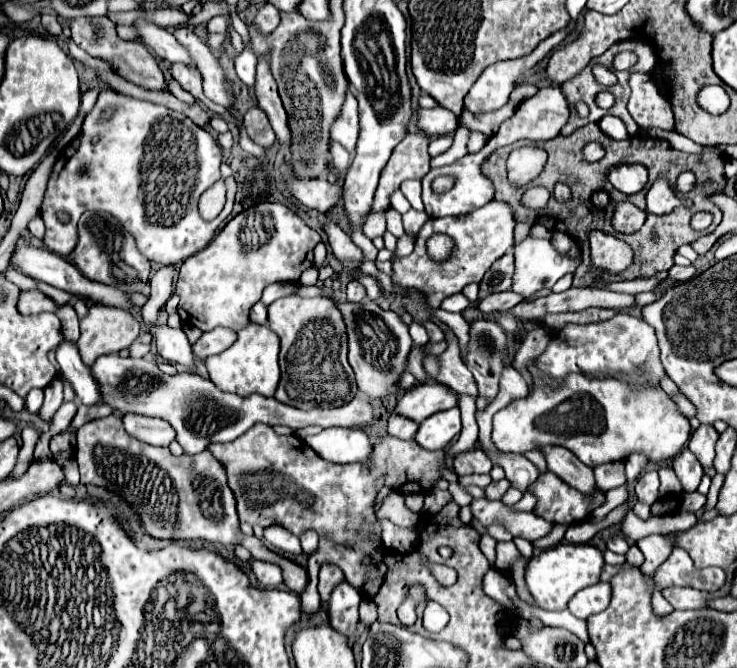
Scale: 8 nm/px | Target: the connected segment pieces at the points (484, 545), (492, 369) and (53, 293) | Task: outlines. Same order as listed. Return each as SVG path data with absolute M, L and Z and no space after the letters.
M483 535L481 537L481 551L489 559L491 565L495 563L495 545L497 545L497 541L493 537L489 537L489 535Z
M479 319L471 323L471 341L465 365L473 371L479 397L493 401L497 397L497 383L503 373L501 355L507 349L507 335L493 319Z
M37 283L37 285L39 285L39 289L41 289L47 297L51 297L57 305L69 305L69 303L73 303L73 295L71 295L71 293L61 291L61 289L55 289L55 287L49 287L47 283Z

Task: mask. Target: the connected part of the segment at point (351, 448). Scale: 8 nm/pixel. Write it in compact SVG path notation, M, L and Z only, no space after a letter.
M329 427L319 435L311 435L305 443L331 463L369 463L373 447L363 429Z

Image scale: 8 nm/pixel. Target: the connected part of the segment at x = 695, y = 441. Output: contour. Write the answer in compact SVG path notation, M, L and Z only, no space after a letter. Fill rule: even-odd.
M701 425L697 431L693 431L693 435L689 439L687 447L691 449L691 453L695 453L695 457L699 457L703 469L709 469L713 465L717 437L719 435L711 425Z

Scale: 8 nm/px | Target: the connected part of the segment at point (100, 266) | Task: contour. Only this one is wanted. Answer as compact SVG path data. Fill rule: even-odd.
M83 213L79 219L79 241L73 253L69 255L71 263L77 265L77 269L91 281L117 287L123 293L133 291L145 291L145 285L149 283L151 273L151 261L143 257L133 237L121 227L121 223L109 215L109 213Z

